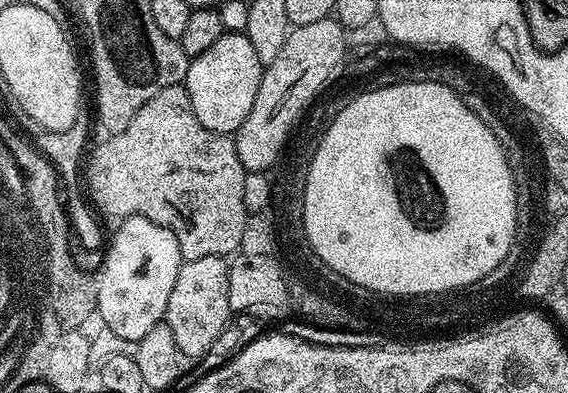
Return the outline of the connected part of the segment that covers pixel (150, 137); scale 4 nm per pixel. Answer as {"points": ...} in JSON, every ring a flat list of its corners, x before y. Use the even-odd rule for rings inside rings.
{"points":[[180,84,169,88,161,88,161,92,157,92,157,96,151,97,150,100,145,100,145,104,141,104,141,108,137,108,137,116,133,116,133,120,129,120,129,128,104,137,104,139,104,142,95,151,93,151,94,149,90,151,89,161,85,166,85,186,89,191,89,198,93,203,94,209,100,215,108,214,109,217,115,218,114,220,122,220,131,218,136,214,169,228,173,232,173,236,177,236,179,251,184,260,201,260,201,256,222,258,234,255,240,249,242,233,245,232,249,217,245,208,245,176,248,171,244,170,241,164,241,156,237,156,234,137,229,134,213,132,209,128,205,128,205,124,201,124,201,120,197,120,197,116,193,112,193,104,189,100,186,85]]}

